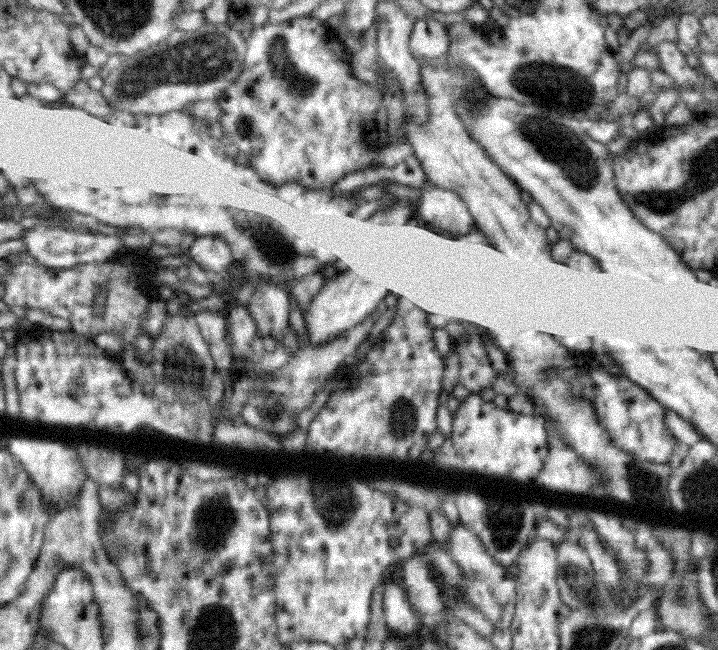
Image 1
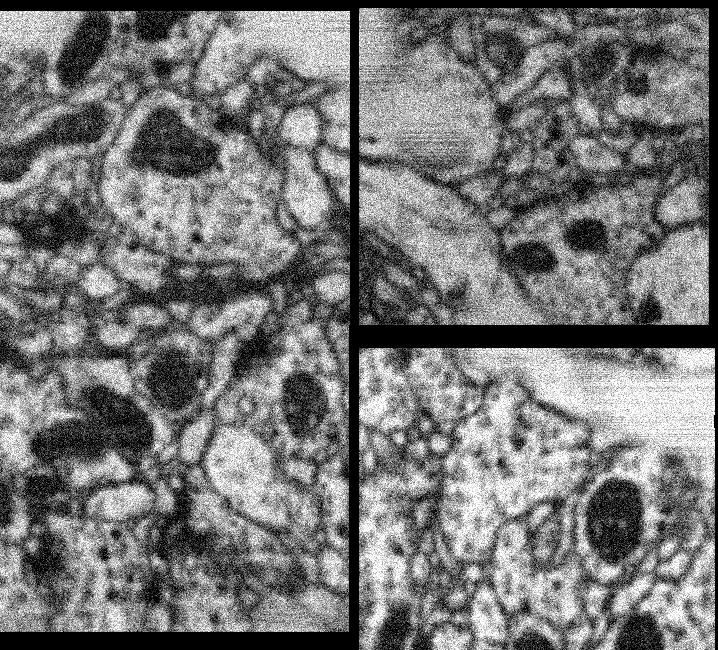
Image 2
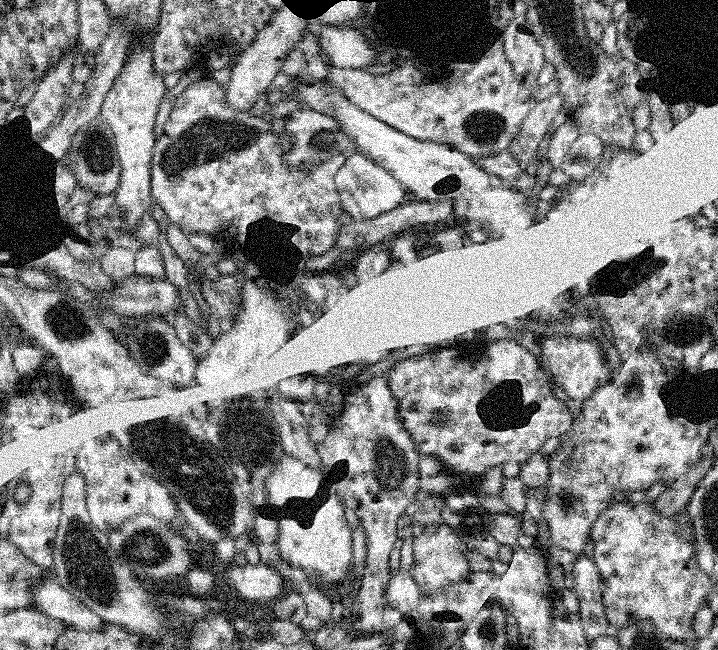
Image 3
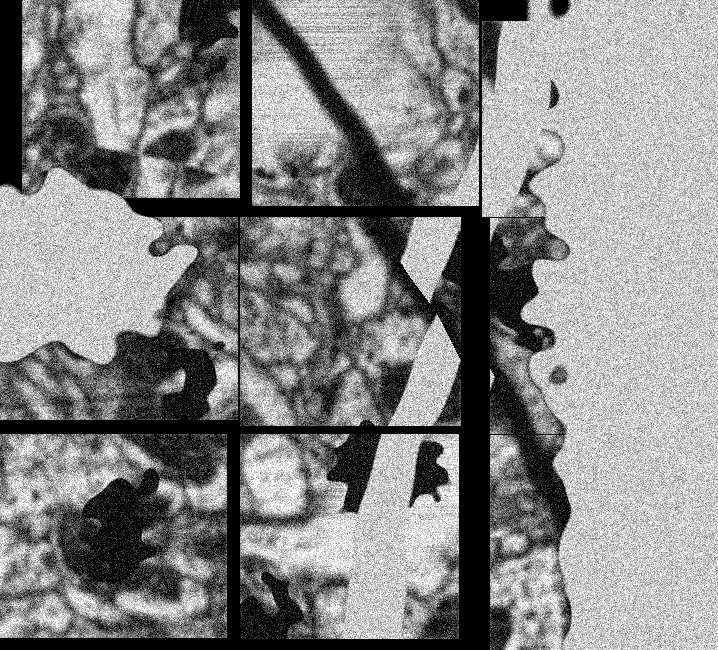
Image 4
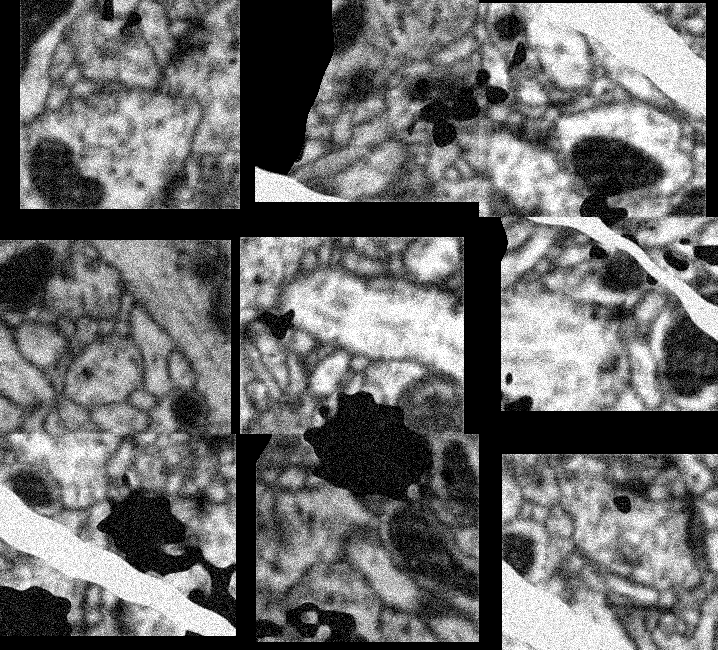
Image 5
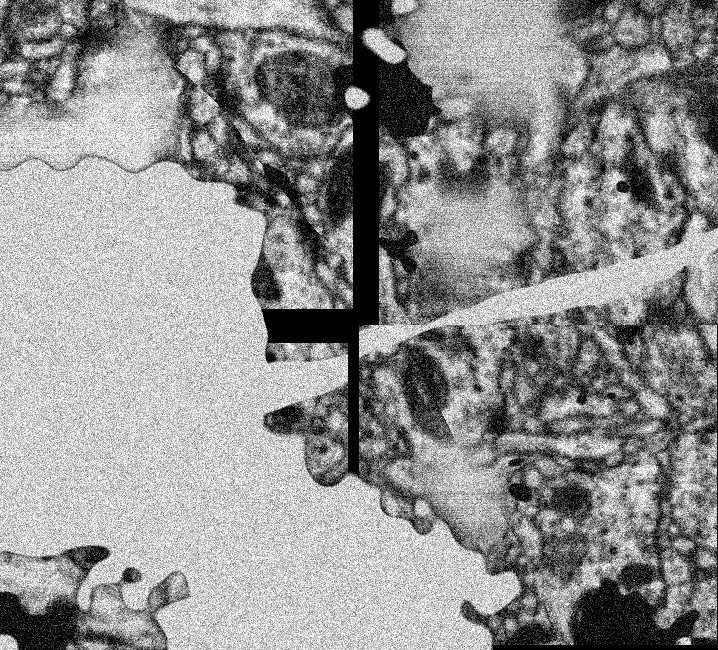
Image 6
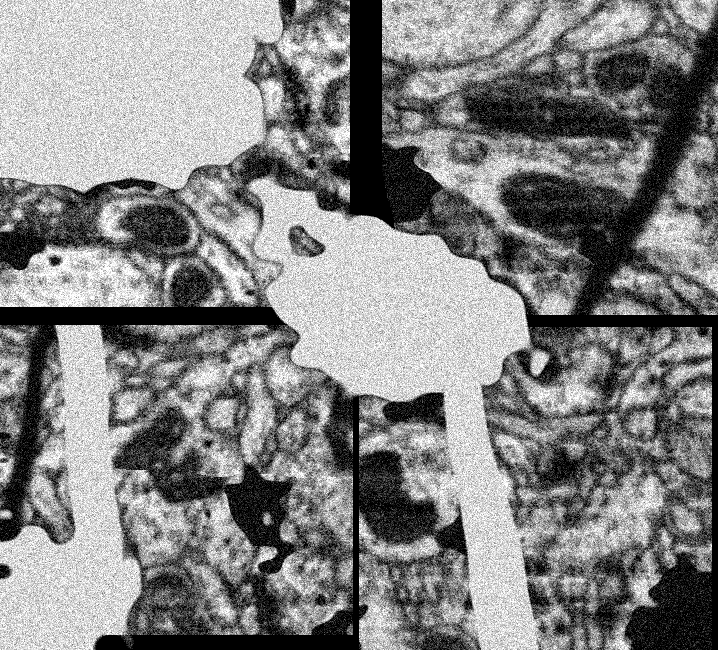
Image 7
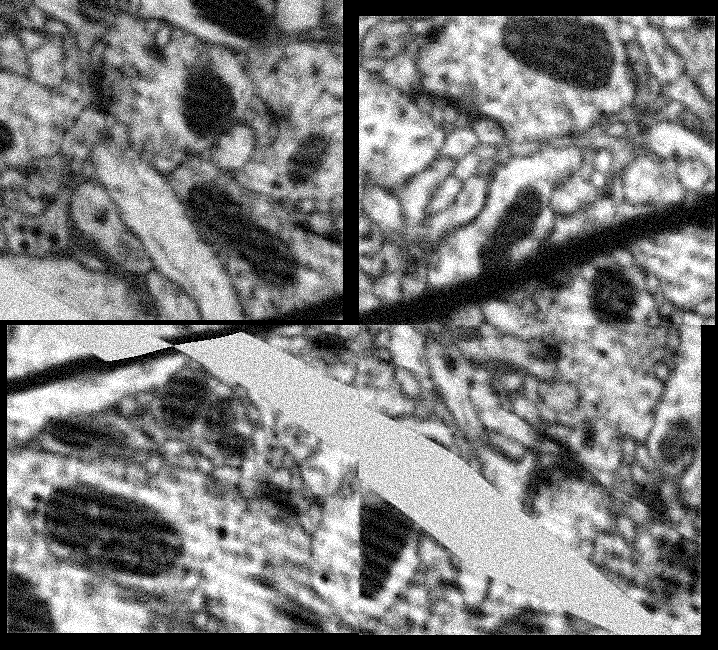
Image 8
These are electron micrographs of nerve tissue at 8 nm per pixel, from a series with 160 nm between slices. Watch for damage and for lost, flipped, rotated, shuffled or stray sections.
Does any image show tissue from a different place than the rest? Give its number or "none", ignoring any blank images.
none

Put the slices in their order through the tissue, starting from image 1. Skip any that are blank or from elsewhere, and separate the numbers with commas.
1, 2, 3, 4, 5, 6, 7, 8

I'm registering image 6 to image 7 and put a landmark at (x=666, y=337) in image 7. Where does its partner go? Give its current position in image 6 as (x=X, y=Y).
(x=551, y=386)

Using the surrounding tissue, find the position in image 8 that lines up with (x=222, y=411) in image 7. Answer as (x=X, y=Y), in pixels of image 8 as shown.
(x=571, y=212)

